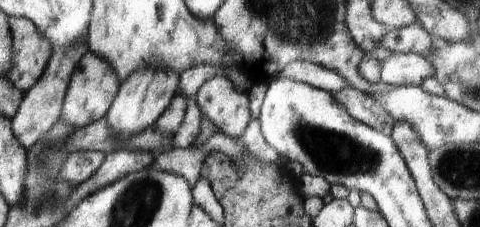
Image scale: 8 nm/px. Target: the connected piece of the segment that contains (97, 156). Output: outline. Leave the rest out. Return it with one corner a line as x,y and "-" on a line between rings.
94,149
71,153
58,173
61,180
80,186
88,182
104,166
108,154

